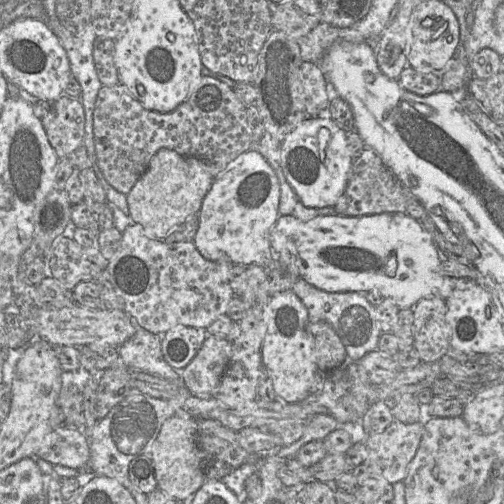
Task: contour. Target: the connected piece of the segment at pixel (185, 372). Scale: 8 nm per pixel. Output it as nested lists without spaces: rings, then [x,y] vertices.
[[[207,336],[193,360],[183,370],[176,371],[189,392],[214,396],[232,353],[225,338]]]

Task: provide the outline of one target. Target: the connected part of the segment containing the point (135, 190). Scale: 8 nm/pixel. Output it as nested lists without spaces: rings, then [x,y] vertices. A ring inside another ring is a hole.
[[[161,148],[126,196],[131,222],[141,225],[153,237],[164,240],[172,230],[199,213],[202,201],[215,178],[203,160]]]

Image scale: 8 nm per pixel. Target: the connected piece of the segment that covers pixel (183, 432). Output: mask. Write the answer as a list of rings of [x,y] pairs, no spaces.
[[[181,409],[176,415],[167,419],[153,444],[151,459],[157,488],[179,502],[188,503],[206,480],[197,443],[196,419]]]

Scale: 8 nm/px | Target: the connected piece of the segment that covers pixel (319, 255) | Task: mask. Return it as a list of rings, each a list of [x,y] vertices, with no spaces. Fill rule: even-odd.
[[[380,213],[361,216],[334,214],[318,216],[309,221],[299,220],[291,215],[280,215],[271,229],[270,244],[280,262],[285,263],[289,269],[295,269],[297,274],[307,283],[326,292],[359,292],[365,295],[365,293],[370,290],[376,290],[382,295],[383,298],[392,299],[399,309],[412,309],[419,300],[430,295],[435,295],[446,300],[454,289],[450,280],[441,275],[440,265],[442,259],[431,235],[421,227],[418,220],[410,217],[406,213]]]

